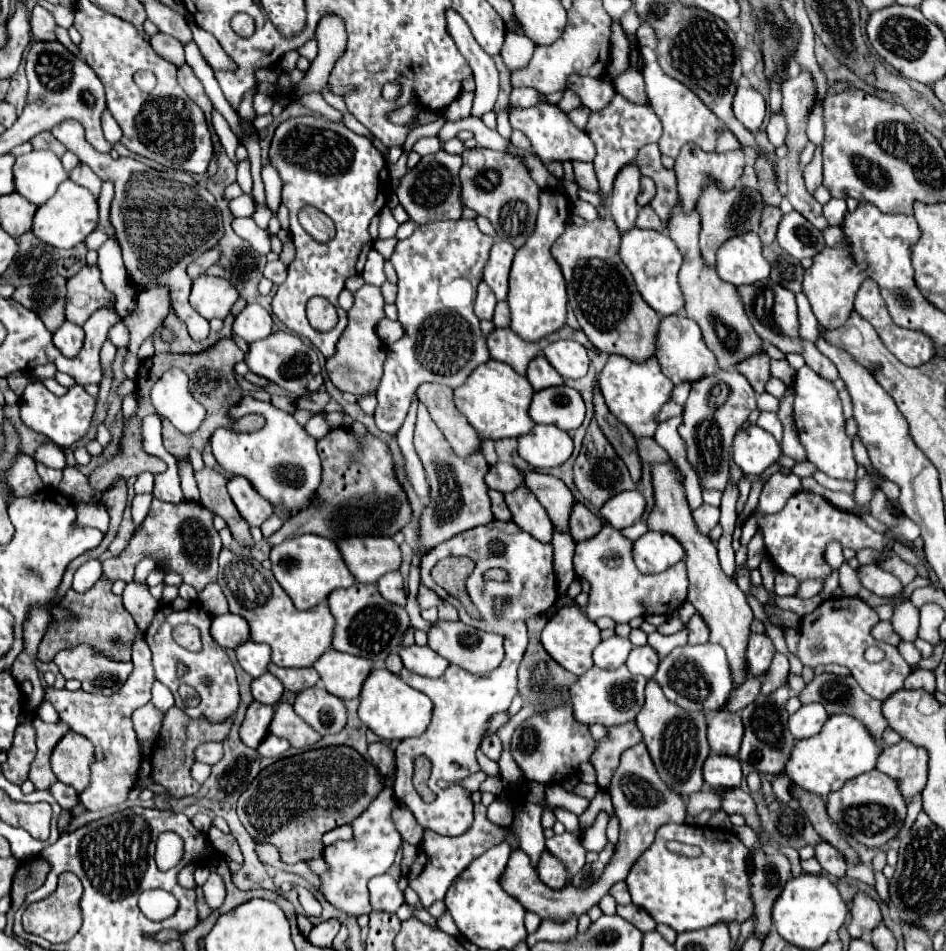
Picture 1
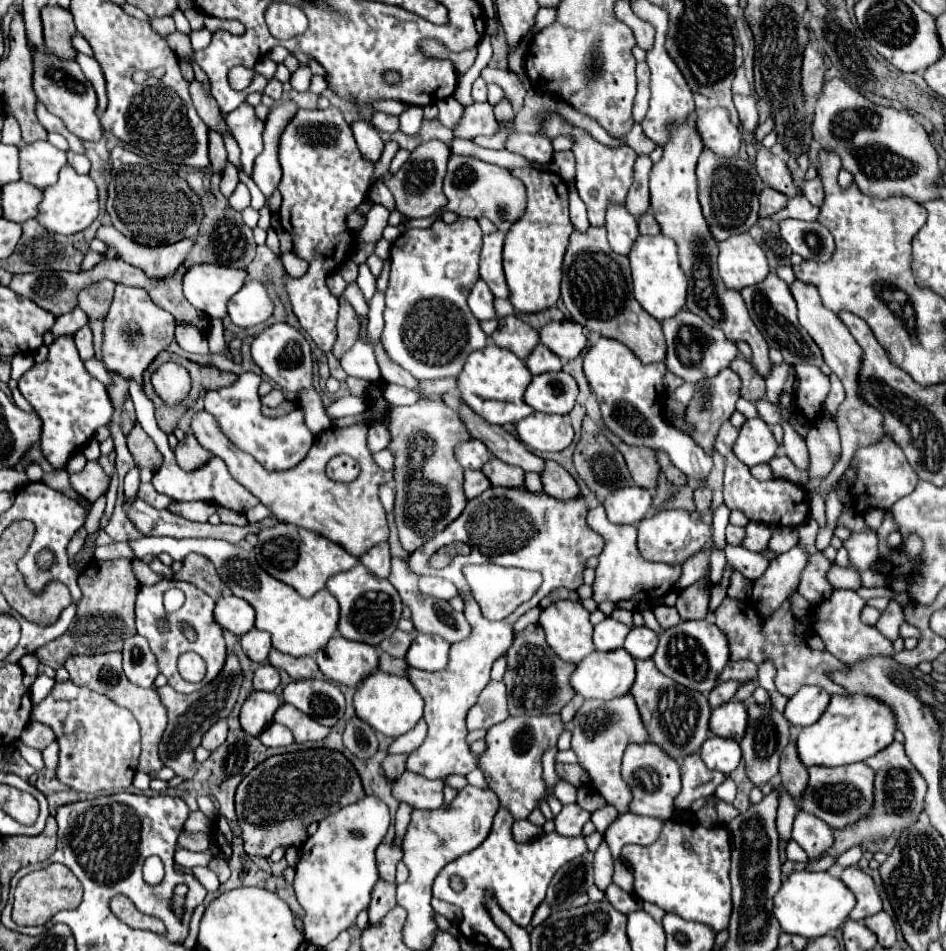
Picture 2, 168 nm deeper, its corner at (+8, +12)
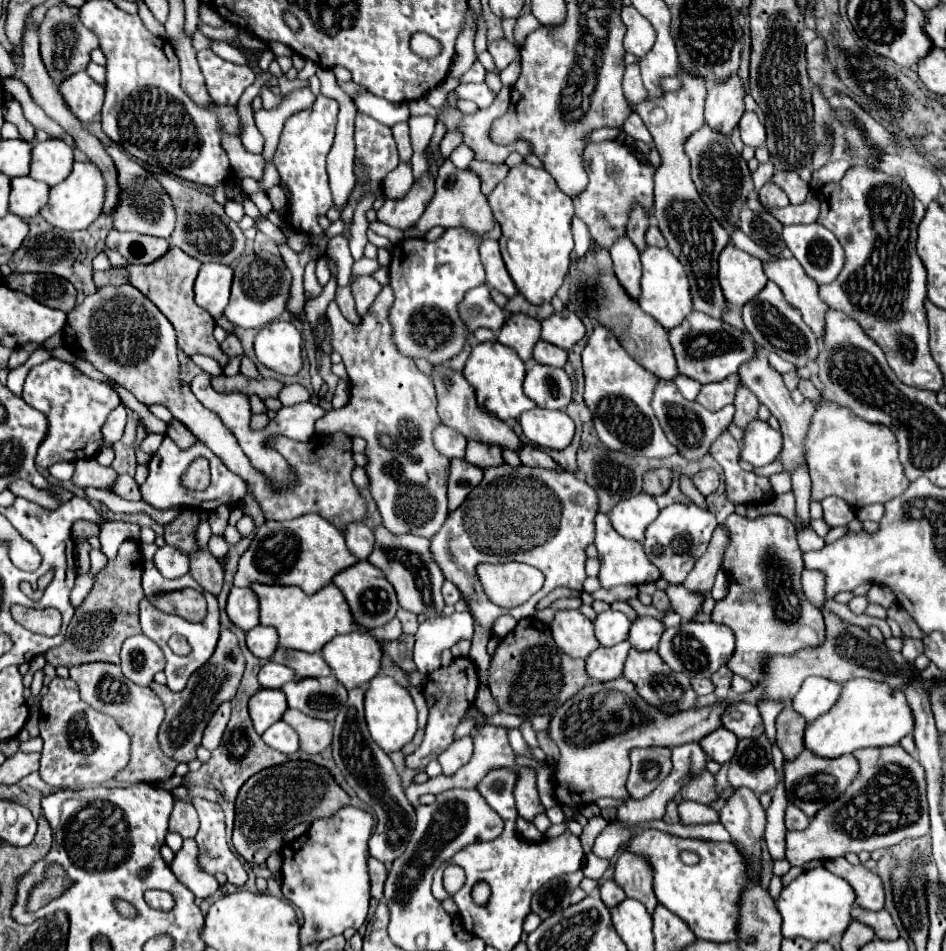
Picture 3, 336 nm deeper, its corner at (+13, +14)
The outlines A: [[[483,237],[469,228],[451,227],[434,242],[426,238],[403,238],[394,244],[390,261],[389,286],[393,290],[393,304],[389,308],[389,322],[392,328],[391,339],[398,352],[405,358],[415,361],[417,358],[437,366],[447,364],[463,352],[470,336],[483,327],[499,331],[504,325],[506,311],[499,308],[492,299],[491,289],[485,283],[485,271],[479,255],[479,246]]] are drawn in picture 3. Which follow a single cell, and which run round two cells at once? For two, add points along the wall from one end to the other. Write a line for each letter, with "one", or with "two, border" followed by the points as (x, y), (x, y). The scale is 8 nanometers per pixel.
A: two, border (485, 283), (472, 287), (458, 306), (461, 319), (473, 332)

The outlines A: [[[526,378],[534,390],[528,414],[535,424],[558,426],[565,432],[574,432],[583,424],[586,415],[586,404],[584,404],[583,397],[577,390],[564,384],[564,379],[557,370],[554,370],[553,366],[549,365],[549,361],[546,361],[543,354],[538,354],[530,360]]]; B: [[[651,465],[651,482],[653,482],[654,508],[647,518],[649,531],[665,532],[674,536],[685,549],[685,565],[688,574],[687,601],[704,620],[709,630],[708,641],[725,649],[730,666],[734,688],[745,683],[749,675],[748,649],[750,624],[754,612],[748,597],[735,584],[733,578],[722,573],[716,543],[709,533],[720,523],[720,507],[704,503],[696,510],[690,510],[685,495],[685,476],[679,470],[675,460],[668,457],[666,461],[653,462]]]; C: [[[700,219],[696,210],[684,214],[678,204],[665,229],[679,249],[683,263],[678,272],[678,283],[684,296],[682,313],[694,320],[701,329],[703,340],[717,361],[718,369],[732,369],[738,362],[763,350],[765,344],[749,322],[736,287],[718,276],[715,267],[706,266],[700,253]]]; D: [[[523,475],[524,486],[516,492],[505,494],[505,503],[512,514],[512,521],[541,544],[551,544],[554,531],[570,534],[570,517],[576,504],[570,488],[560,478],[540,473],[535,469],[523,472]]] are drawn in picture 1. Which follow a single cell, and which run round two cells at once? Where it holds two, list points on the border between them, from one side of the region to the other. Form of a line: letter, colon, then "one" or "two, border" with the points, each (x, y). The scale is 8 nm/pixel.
A: two, border (563, 384), (552, 385), (534, 392)
B: two, border (692, 511), (693, 524), (698, 530), (707, 535)
C: one
D: two, border (524, 484), (544, 509), (554, 530)

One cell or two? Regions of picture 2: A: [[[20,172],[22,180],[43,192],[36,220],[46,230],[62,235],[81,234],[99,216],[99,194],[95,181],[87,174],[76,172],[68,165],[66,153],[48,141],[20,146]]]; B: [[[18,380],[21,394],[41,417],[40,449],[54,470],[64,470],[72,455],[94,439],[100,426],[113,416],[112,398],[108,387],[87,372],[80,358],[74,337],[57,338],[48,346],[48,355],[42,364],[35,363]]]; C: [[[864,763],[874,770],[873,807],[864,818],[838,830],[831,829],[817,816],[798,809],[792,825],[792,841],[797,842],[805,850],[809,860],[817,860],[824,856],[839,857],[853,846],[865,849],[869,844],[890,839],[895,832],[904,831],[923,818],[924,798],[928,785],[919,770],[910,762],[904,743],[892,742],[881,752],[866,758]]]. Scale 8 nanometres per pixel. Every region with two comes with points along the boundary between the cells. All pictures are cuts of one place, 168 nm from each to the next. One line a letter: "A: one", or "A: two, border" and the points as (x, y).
A: two, border (67, 165), (59, 172), (56, 181), (42, 191)
B: one
C: two, border (834, 829), (832, 832), (832, 844), (818, 858)

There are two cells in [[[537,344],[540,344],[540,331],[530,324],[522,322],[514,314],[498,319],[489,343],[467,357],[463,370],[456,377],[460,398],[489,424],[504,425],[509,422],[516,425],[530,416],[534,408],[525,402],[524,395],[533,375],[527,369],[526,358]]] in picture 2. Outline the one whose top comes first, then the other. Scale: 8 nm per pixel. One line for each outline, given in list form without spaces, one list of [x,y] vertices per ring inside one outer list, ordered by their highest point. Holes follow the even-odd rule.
[[[511,314],[498,319],[498,326],[489,337],[489,342],[513,352],[517,358],[526,361],[535,346],[540,344],[540,331]]]
[[[492,342],[467,357],[463,370],[456,379],[460,398],[489,424],[504,425],[509,422],[516,425],[534,411],[524,399],[527,387],[533,379],[526,361]]]

